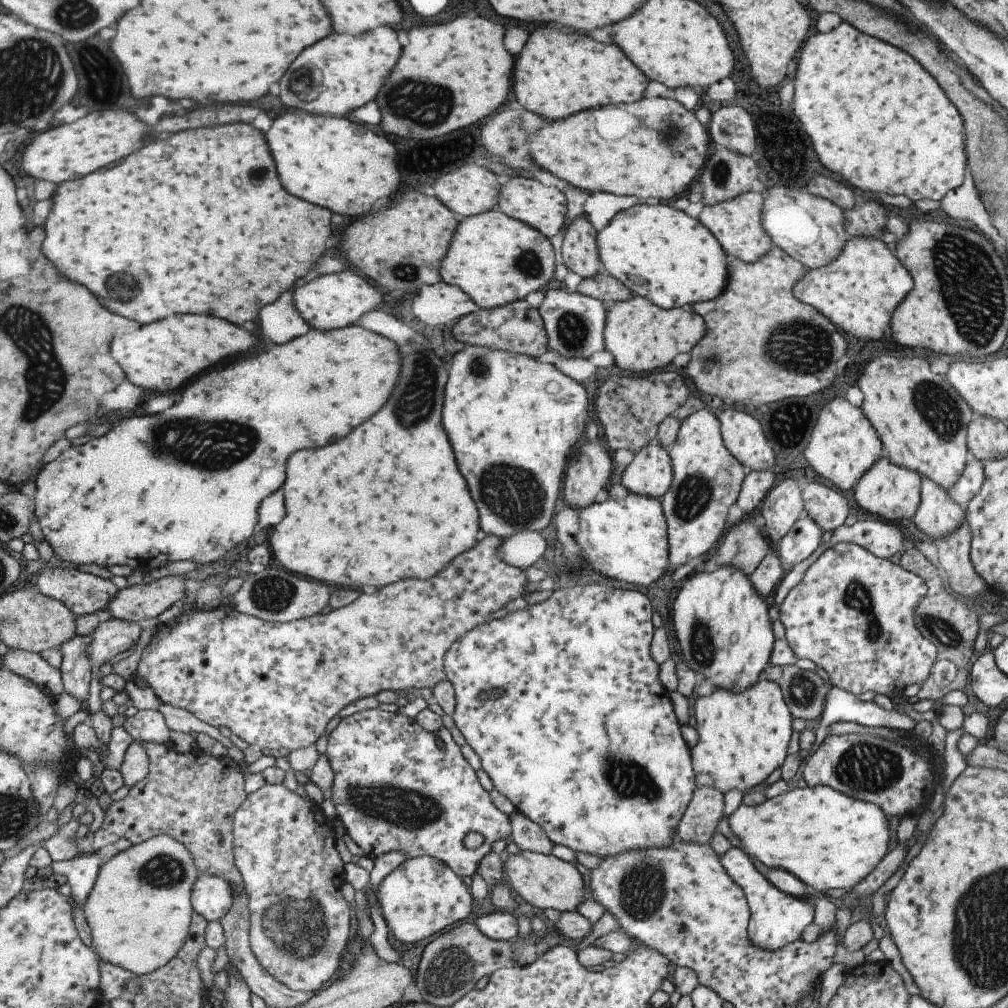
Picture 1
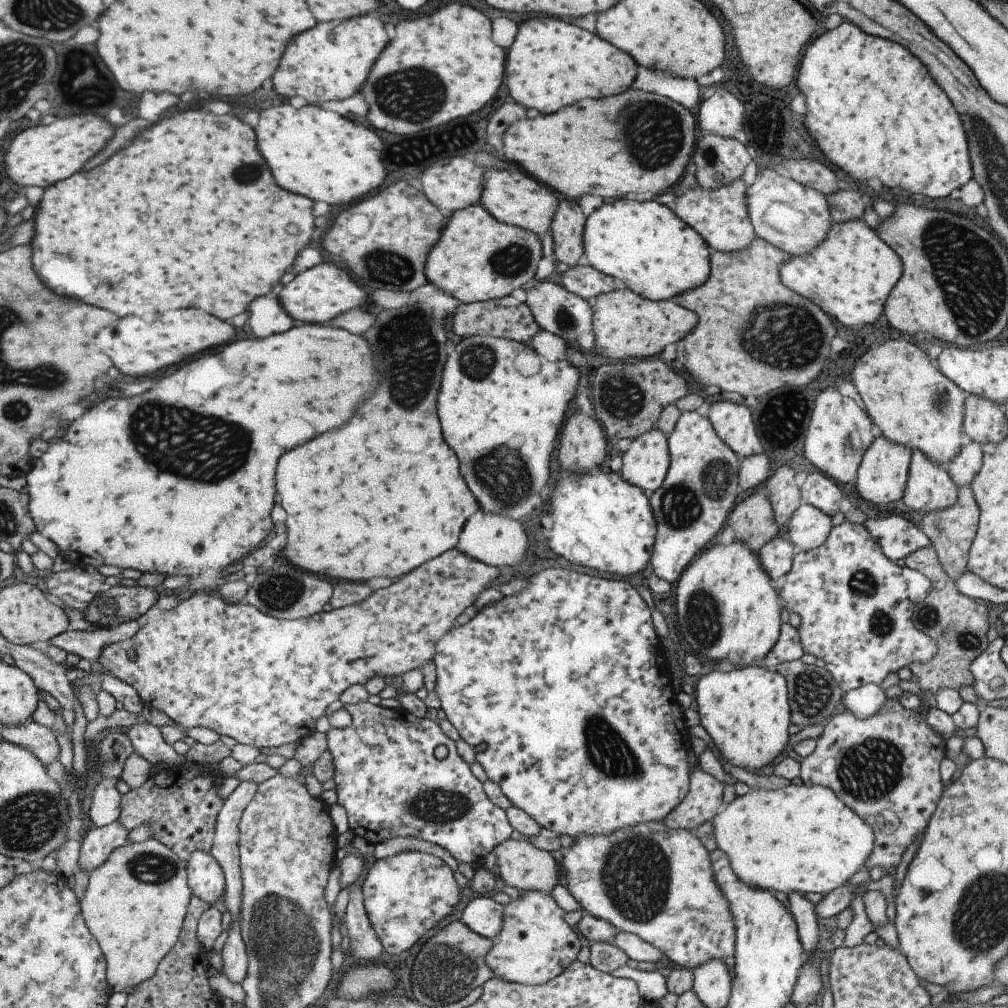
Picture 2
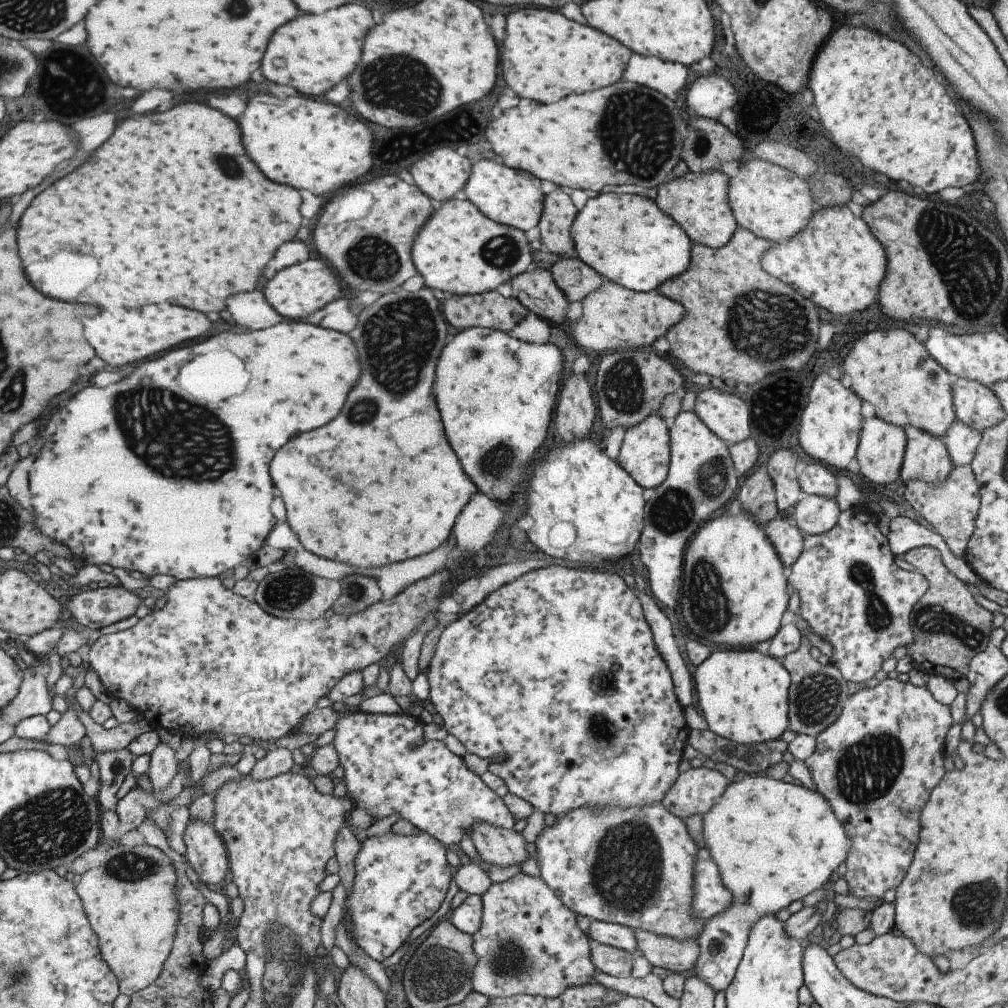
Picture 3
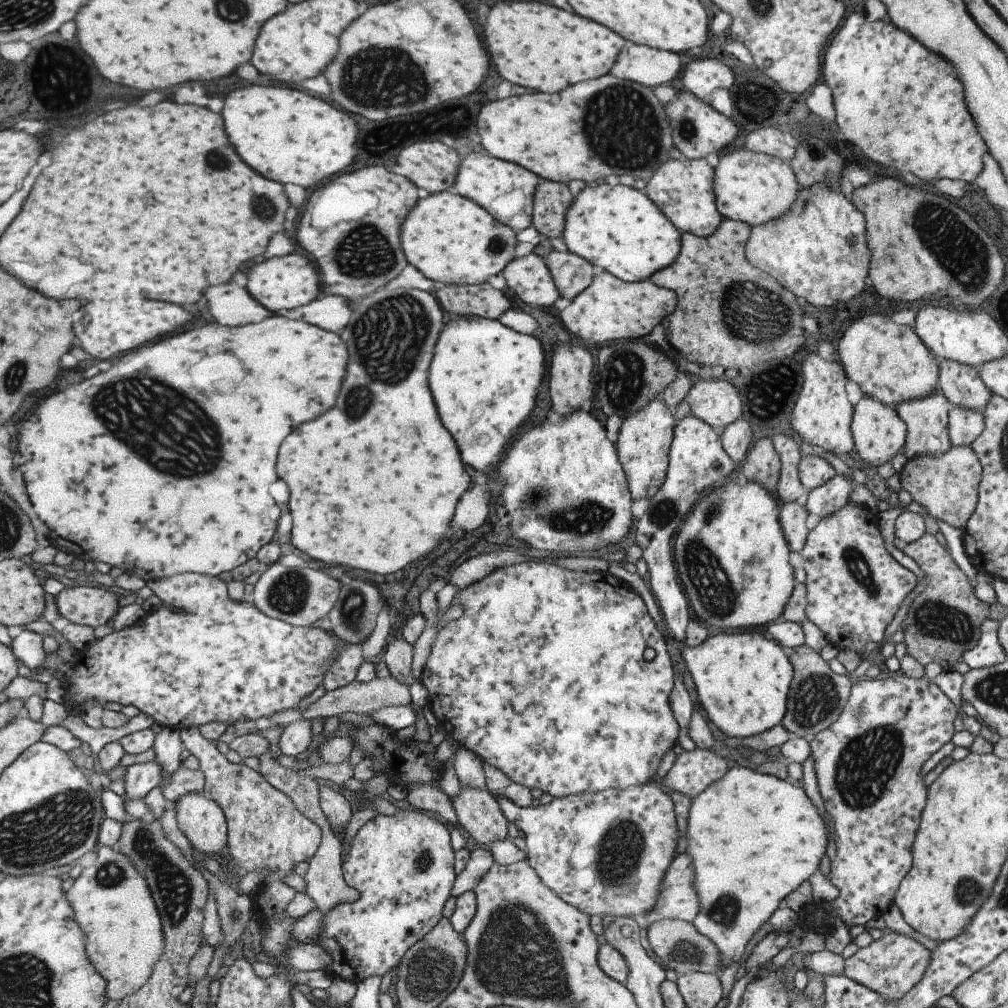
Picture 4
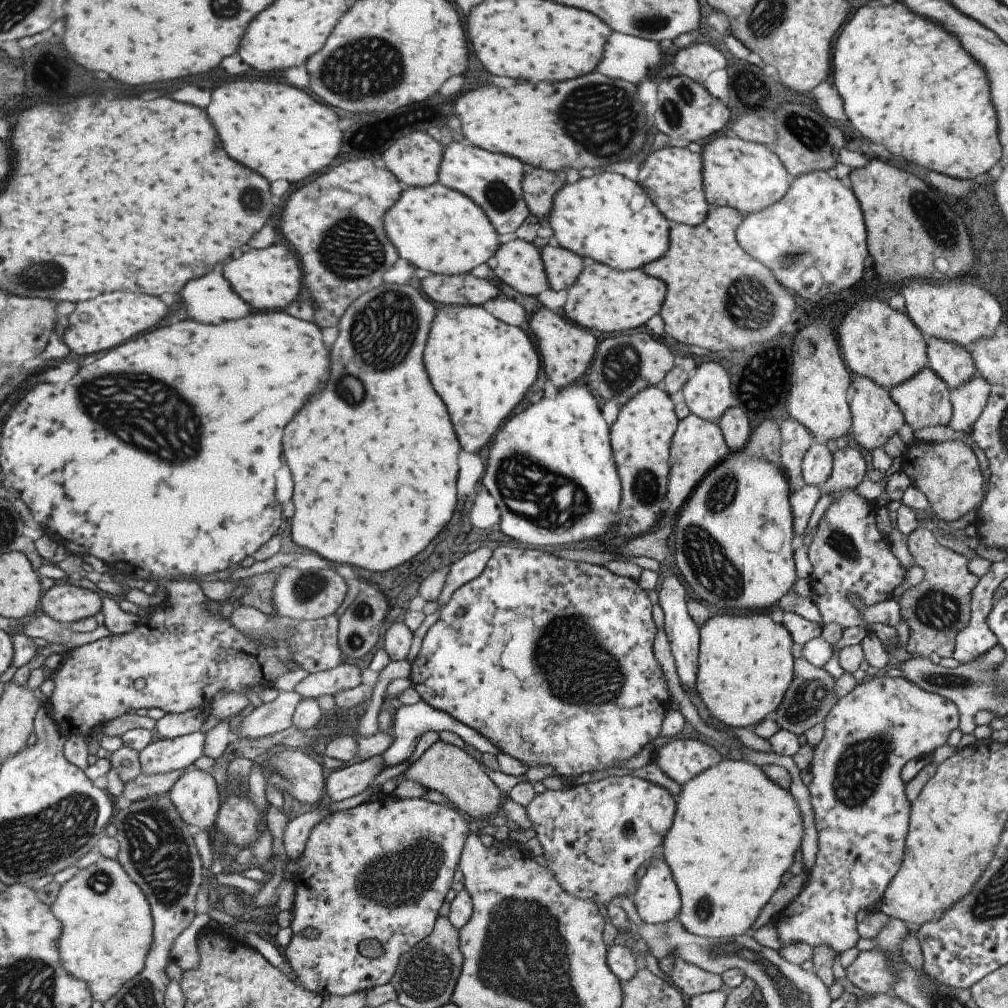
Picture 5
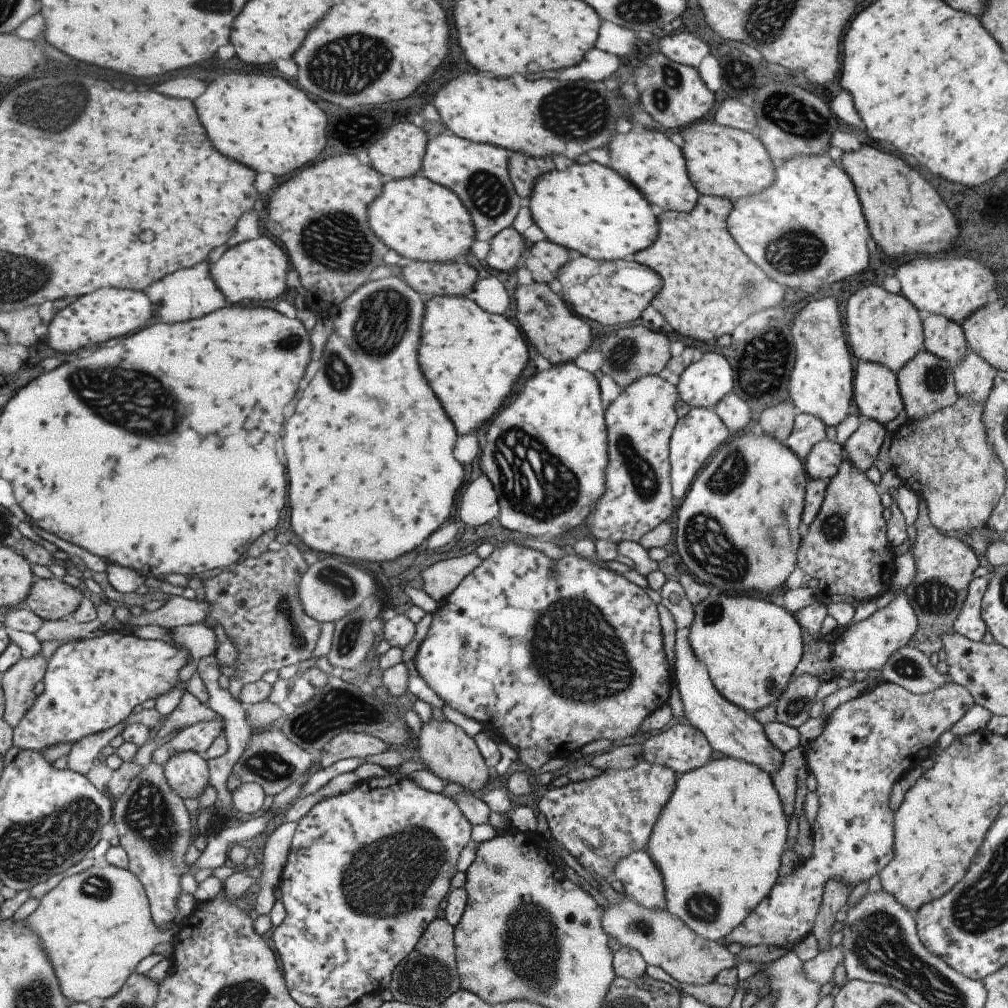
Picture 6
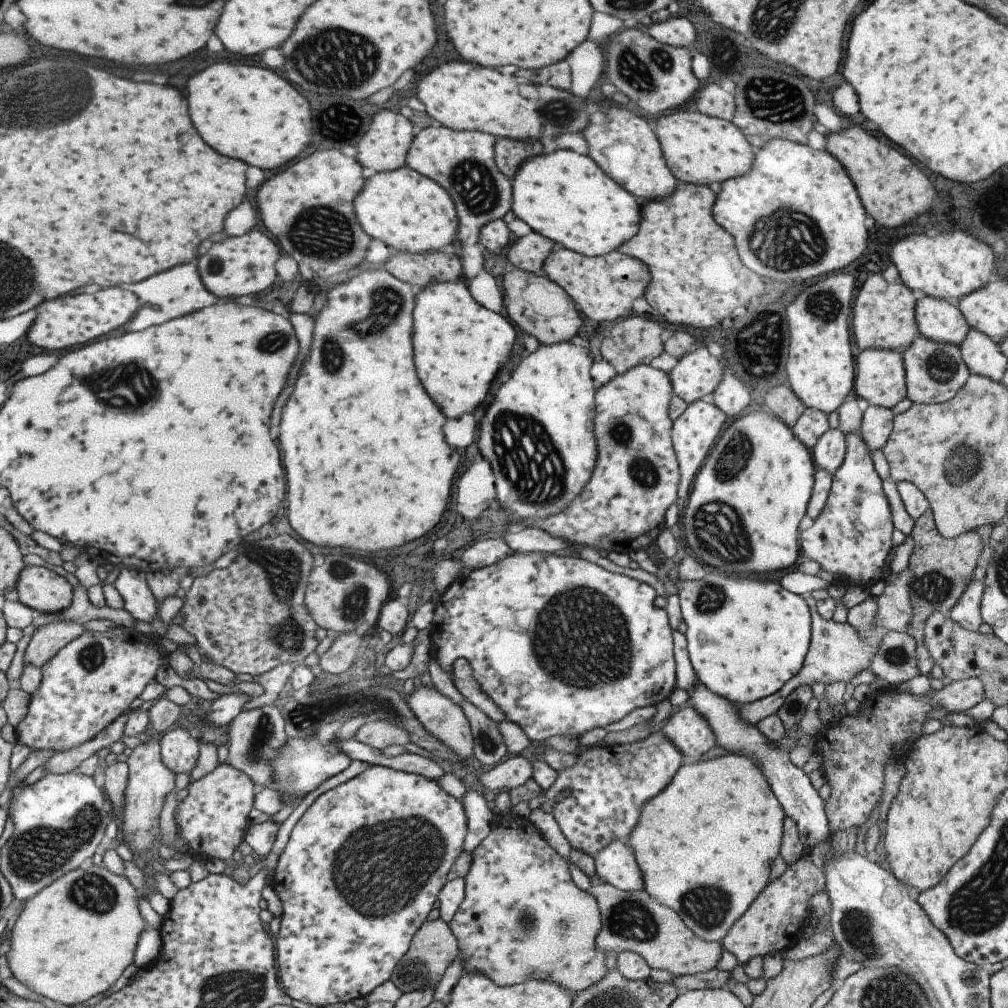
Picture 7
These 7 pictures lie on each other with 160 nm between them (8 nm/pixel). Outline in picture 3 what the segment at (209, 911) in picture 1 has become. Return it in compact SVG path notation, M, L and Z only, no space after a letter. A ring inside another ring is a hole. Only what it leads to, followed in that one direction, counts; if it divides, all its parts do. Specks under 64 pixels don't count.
M187 820L182 840L184 856L201 882L212 887L227 874L228 861L223 840L215 832L213 824L199 820Z

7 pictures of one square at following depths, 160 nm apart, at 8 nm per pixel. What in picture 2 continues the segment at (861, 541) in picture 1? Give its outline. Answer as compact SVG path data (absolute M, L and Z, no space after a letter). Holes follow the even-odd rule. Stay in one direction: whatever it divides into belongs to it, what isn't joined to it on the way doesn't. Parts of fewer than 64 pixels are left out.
M891 514L886 518L866 519L863 526L880 546L881 552L894 563L919 547L930 544L921 529L901 516Z

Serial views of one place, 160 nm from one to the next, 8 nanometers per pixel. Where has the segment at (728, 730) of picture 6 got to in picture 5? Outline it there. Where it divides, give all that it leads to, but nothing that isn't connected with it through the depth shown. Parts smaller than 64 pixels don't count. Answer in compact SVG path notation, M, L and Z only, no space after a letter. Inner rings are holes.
M674 575L661 578L655 589L657 593L657 604L663 612L664 633L669 641L670 651L674 660L678 680L687 688L692 690L699 696L696 690L696 670L698 660L698 628L691 620L687 612L685 600L685 588L679 584L679 580Z

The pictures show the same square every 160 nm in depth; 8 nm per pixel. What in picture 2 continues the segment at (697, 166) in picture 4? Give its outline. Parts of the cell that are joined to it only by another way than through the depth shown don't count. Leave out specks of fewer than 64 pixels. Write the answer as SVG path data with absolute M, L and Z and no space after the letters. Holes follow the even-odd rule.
M740 178L718 189L705 190L697 186L694 190L679 191L671 210L697 232L709 250L724 253L740 251L747 248L756 237L746 212L746 190Z

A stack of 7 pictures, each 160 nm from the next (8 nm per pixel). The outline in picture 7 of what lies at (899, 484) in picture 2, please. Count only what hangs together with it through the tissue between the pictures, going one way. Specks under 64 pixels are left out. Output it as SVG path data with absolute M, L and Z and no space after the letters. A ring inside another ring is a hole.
M865 349L855 358L853 379L854 393L868 405L893 408L906 397L904 368L901 353L887 349Z

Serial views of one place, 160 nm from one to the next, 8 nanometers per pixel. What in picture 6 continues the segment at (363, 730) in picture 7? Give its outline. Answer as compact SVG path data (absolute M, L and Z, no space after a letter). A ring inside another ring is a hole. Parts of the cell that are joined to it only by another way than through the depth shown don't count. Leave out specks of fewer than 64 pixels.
M342 732L331 738L330 742L321 751L321 758L315 768L323 770L333 763L346 758L365 758L385 752L389 748L387 742L355 732Z

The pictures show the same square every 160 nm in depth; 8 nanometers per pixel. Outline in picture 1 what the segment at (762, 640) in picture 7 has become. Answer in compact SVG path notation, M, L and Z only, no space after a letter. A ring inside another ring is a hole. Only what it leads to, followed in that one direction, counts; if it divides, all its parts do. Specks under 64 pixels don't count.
M759 680L742 693L738 691L732 693L727 689L715 689L709 695L706 692L700 693L693 708L694 729L698 738L689 750L696 787L714 788L722 795L735 788L745 794L745 792L753 791L753 786L761 784L775 768L781 766L787 757L789 740L791 740L792 717L779 687L773 681Z

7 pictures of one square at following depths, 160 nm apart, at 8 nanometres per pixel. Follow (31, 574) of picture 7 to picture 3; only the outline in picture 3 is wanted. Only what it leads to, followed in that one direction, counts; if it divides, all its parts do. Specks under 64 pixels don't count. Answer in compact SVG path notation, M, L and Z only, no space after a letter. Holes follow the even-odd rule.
M124 586L92 587L69 598L66 607L79 625L90 630L103 628L135 616L141 598Z

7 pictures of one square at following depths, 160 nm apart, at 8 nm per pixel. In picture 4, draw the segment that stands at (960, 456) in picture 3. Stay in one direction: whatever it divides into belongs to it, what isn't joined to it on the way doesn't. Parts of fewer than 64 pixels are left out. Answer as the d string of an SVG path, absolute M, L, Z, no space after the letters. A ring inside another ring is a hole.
M951 406L948 412L948 439L951 447L969 447L981 434L984 422L981 413Z

